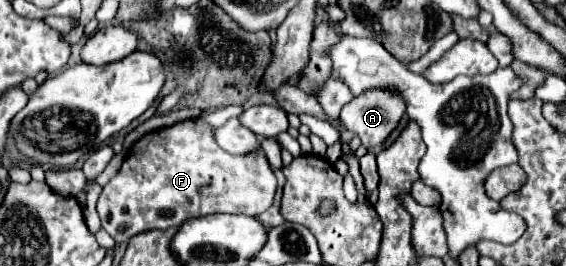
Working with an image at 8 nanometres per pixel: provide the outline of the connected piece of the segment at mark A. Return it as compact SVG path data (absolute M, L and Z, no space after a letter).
M365 93L341 109L341 123L355 133L367 149L379 147L397 127L405 105L391 93Z

